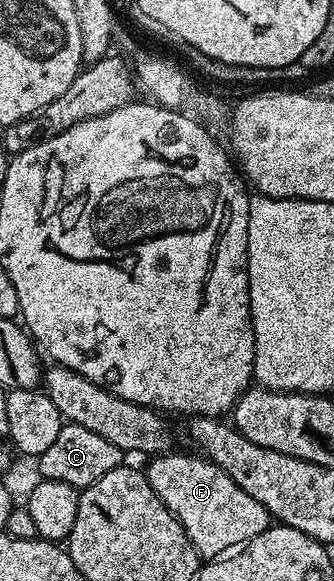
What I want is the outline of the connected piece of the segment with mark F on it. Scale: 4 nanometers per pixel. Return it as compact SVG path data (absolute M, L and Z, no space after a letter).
M166 452L150 457L144 467L151 488L163 504L183 524L191 544L205 560L216 560L236 551L252 538L261 538L271 523L269 511L259 504L227 472L204 456Z

